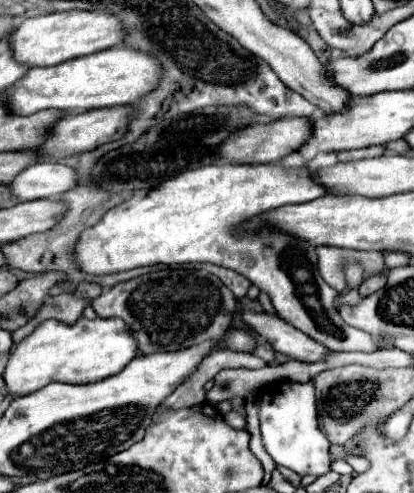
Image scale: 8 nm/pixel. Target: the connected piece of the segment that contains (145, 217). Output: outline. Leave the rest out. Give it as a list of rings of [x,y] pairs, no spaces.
[[[206,165],[200,169],[190,169],[186,173],[180,173],[178,177],[172,177],[164,183],[160,183],[154,189],[140,189],[136,191],[130,199],[126,199],[122,205],[110,209],[94,225],[94,229],[86,229],[82,237],[78,237],[78,245],[74,245],[74,263],[78,265],[80,271],[88,275],[110,275],[110,273],[122,273],[130,271],[134,267],[148,267],[148,265],[184,265],[184,263],[214,263],[226,269],[232,269],[246,279],[250,279],[256,287],[266,291],[272,299],[272,305],[276,313],[312,337],[314,341],[326,345],[330,351],[362,351],[362,353],[372,353],[376,351],[374,339],[360,329],[346,327],[342,321],[334,301],[338,299],[338,291],[330,289],[326,281],[320,277],[316,269],[316,255],[314,247],[308,243],[290,237],[284,233],[274,233],[274,229],[262,229],[252,237],[238,239],[234,237],[234,231],[238,225],[248,221],[254,215],[260,215],[268,209],[282,207],[288,203],[306,203],[316,197],[326,195],[326,189],[314,183],[308,175],[306,167],[298,169],[286,169],[278,165]]]

